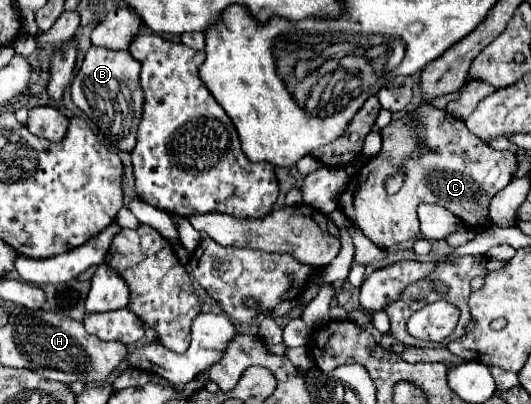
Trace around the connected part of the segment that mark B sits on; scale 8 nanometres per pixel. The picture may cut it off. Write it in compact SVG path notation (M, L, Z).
M92 46L72 82L72 102L90 118L98 132L118 152L132 152L136 132L144 112L144 92L140 88L140 62L128 50L106 50Z

